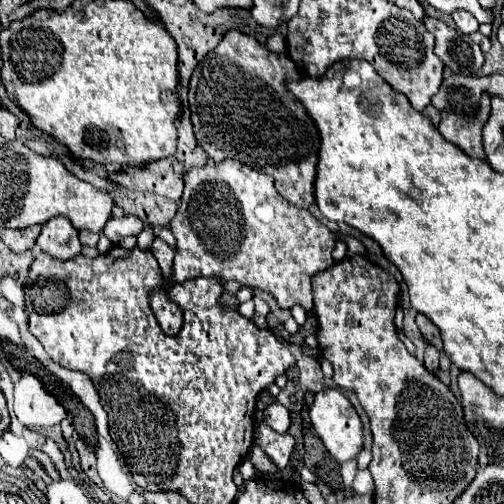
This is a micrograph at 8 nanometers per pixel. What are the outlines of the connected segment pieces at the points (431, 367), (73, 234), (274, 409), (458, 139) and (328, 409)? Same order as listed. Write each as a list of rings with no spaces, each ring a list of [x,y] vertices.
[[[431,345],[425,349],[425,369],[433,375],[439,373],[439,351]]]
[[[53,217],[47,221],[41,229],[37,245],[41,251],[57,259],[71,259],[81,251],[79,231],[71,225],[71,221],[67,221],[67,217]]]
[[[271,403],[263,411],[263,423],[277,433],[285,433],[289,429],[289,409],[283,407],[281,403]]]
[[[483,93],[479,107],[473,113],[455,113],[451,109],[443,109],[439,131],[447,141],[461,147],[469,157],[485,159],[481,131],[489,119],[489,113],[491,113],[491,97],[489,93]]]
[[[325,389],[325,391],[315,393],[315,401],[311,403],[309,417],[311,417],[315,433],[321,437],[321,441],[325,443],[327,451],[333,455],[335,461],[345,463],[345,461],[355,459],[361,453],[361,449],[363,449],[363,423],[357,415],[355,407],[351,405],[351,401],[339,389]]]

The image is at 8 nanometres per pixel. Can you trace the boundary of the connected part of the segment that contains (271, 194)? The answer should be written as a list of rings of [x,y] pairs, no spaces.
[[[227,159],[223,163],[195,167],[185,173],[185,189],[181,207],[171,221],[171,231],[177,239],[177,253],[173,259],[173,281],[167,285],[183,283],[195,277],[223,277],[225,281],[237,281],[249,289],[261,289],[271,293],[281,309],[301,305],[307,313],[313,311],[311,277],[333,265],[333,249],[341,235],[329,231],[307,209],[295,209],[273,187],[273,179],[257,173],[241,161]]]

